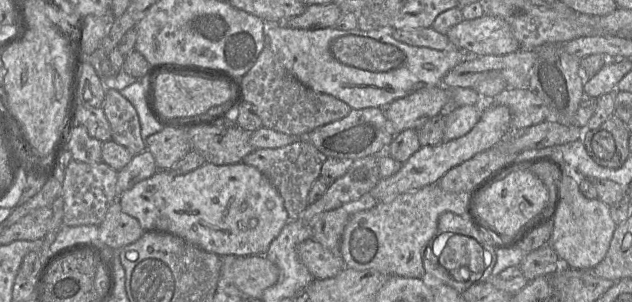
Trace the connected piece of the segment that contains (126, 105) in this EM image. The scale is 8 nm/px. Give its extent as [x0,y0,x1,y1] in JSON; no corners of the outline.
[102,89,146,156]

